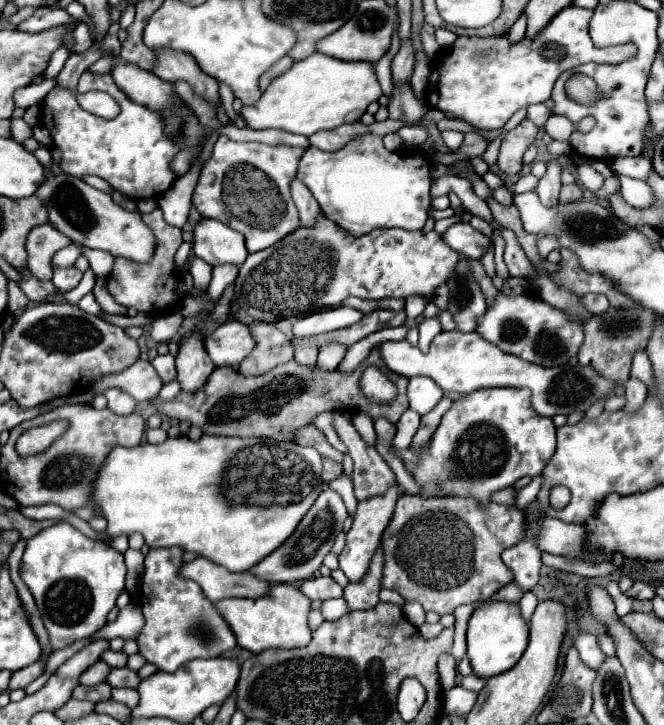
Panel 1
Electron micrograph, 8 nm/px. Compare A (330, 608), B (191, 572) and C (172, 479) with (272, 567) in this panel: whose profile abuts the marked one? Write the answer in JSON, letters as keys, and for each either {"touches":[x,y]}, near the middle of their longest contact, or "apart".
{"A":"apart","B":{"touches":[260,577]},"C":{"touches":[290,535]}}

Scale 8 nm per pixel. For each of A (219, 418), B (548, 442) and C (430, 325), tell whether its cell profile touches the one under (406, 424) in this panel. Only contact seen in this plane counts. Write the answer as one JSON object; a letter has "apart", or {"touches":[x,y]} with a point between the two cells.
{"A":{"touches":[401,415]},"B":{"touches":[401,448]},"C":"apart"}

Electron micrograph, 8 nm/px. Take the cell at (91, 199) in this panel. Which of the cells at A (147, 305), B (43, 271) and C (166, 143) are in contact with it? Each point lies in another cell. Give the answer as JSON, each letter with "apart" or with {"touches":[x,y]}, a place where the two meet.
{"A":{"touches":[155,245]},"B":{"touches":[60,231]},"C":{"touches":[71,175]}}

